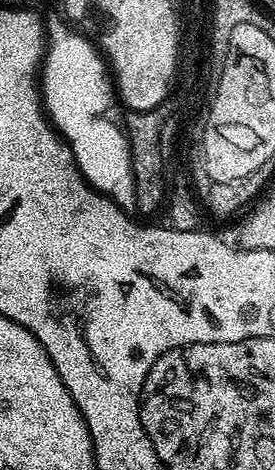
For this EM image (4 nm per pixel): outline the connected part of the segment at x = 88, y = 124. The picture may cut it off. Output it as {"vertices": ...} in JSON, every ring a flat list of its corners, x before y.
{"vertices":[[54,28,51,32,49,29,48,32,48,51,40,72,45,111,53,127,70,145,86,183,110,197,123,212,134,214,140,208,140,202,134,196,126,134,119,125,117,128,108,117,102,116,110,108,110,92,112,96,112,80,107,65,99,49,85,35,66,28]]}

